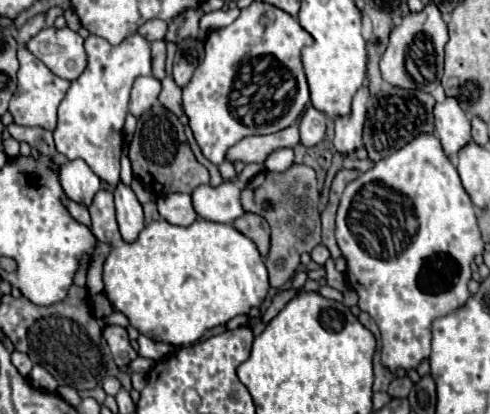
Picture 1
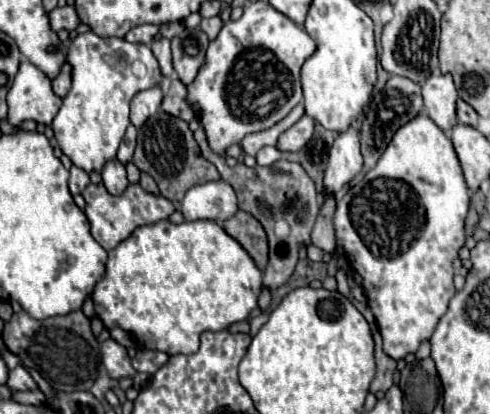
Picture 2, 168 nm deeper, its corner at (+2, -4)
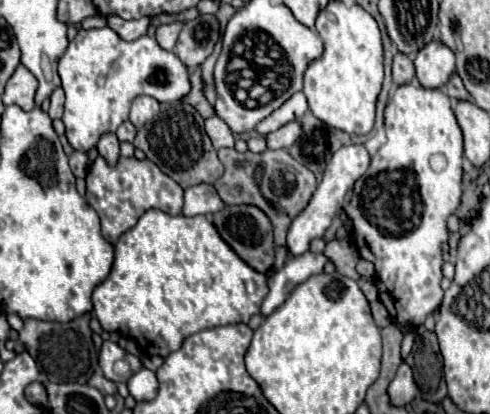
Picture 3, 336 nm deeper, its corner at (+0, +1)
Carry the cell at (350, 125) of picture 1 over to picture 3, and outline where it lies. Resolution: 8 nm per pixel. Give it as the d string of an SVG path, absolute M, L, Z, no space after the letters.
M343 146L341 150L337 150L331 158L331 162L327 164L325 168L325 174L323 174L323 180L321 184L317 186L313 198L309 200L309 206L305 206L305 210L301 210L301 214L291 222L289 230L287 230L287 248L293 256L301 256L309 250L309 242L313 238L323 238L327 228L331 226L333 218L339 214L343 216L343 200L345 200L345 194L353 188L353 184L357 182L357 178L361 178L365 174L369 166L369 154L365 150L365 146Z

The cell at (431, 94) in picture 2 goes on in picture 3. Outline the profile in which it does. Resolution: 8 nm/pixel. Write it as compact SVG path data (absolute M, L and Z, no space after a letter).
M429 42L415 54L415 78L425 88L443 86L455 70L455 54L443 42Z

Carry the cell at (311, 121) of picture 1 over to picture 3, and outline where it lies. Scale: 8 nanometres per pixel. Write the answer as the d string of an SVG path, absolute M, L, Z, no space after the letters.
M289 122L275 130L273 134L267 134L267 150L279 150L279 148L289 148L293 142L301 136L301 124L299 122Z

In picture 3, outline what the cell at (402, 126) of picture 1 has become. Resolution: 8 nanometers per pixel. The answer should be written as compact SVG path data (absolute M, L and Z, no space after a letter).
M397 52L393 58L393 82L395 84L407 84L415 78L413 70L413 60L407 54Z

